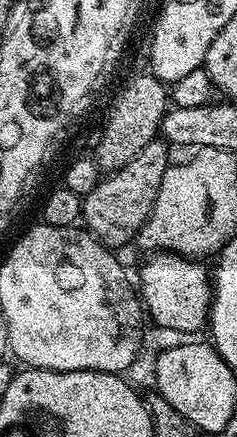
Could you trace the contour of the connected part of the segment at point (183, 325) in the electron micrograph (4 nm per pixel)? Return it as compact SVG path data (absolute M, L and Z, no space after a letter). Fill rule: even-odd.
M154 252L142 266L137 281L140 283L140 297L145 313L158 326L166 330L175 330L182 336L190 336L193 330L207 325L212 301L212 274L202 267L201 261L186 258L182 254Z

